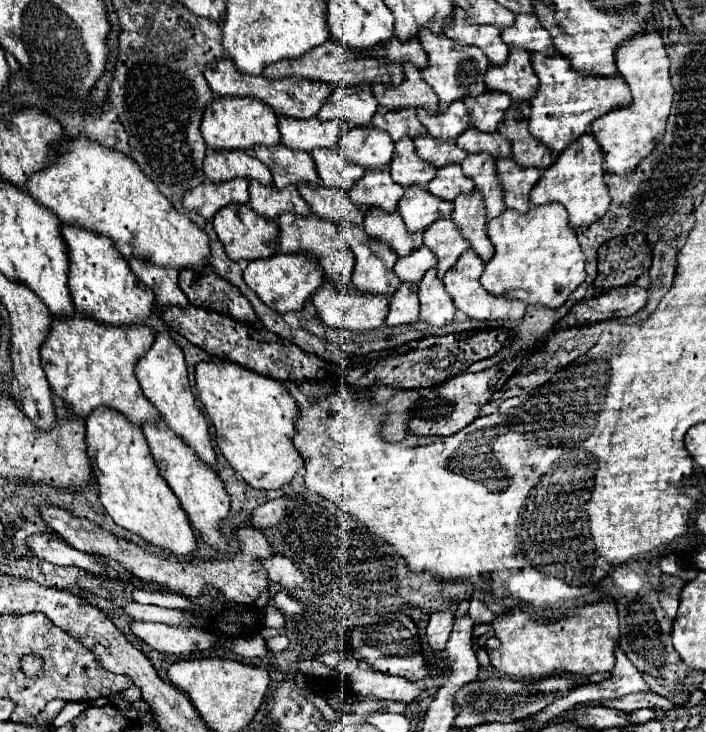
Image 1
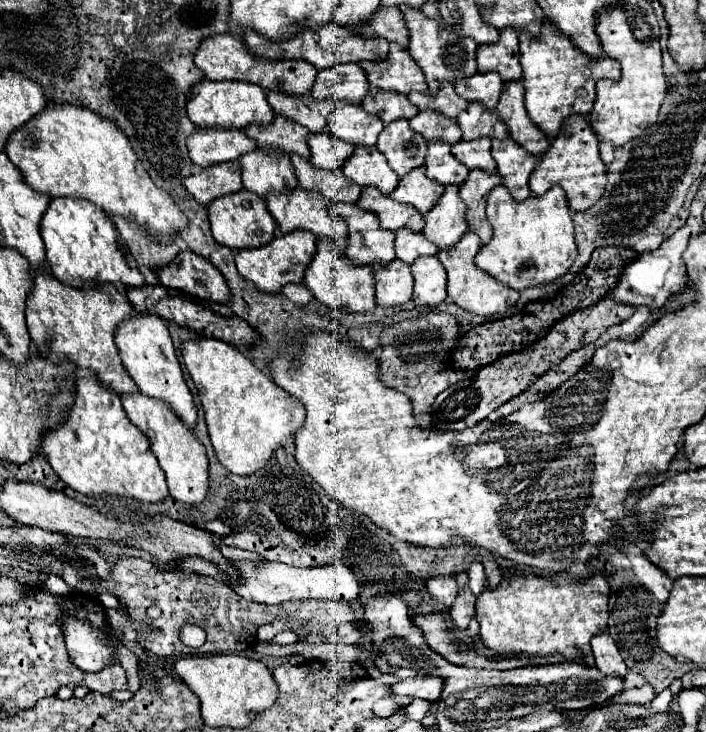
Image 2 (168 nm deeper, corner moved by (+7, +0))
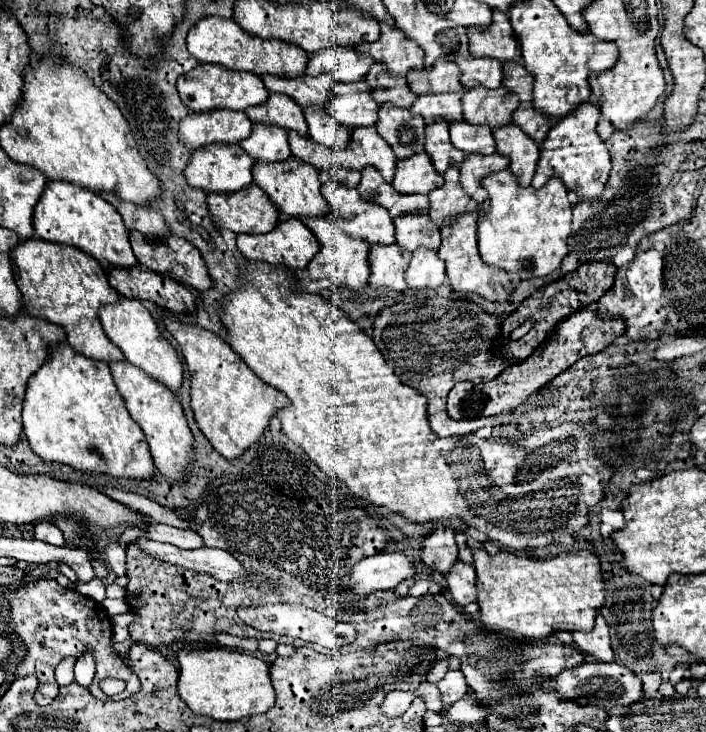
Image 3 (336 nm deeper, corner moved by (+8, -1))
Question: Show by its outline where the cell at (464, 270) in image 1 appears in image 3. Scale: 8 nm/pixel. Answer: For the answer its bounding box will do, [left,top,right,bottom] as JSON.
[438,211,514,303]

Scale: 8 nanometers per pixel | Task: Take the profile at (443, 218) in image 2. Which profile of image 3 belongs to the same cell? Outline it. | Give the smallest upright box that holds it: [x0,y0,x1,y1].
[430,167,478,221]

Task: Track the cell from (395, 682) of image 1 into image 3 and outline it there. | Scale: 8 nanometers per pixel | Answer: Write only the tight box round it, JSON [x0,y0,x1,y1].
[436,671,468,707]

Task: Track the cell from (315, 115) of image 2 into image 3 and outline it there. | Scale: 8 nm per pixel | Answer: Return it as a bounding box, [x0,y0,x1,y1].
[262,75,334,109]

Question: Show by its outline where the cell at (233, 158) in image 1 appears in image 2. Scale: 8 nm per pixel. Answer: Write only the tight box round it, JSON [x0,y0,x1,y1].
[187,128,255,168]

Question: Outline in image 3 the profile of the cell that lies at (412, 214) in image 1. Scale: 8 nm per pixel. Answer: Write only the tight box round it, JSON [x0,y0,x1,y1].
[392,151,444,195]

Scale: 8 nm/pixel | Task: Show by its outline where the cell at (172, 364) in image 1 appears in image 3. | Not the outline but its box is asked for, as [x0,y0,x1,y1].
[100,299,182,393]

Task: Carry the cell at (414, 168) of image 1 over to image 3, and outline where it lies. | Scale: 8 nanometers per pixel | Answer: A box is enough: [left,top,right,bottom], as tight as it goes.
[376,107,426,161]

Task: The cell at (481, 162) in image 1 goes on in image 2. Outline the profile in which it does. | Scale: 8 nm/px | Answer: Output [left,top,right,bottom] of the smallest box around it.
[451,138,495,172]

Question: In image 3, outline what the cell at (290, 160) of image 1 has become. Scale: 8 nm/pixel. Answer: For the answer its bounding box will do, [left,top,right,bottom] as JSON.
[246,95,308,137]

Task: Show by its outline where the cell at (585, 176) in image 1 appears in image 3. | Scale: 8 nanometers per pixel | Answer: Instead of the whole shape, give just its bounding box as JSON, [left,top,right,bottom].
[532,103,612,199]

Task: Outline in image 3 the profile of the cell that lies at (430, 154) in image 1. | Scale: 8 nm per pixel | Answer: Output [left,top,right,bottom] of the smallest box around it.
[410,95,462,125]

